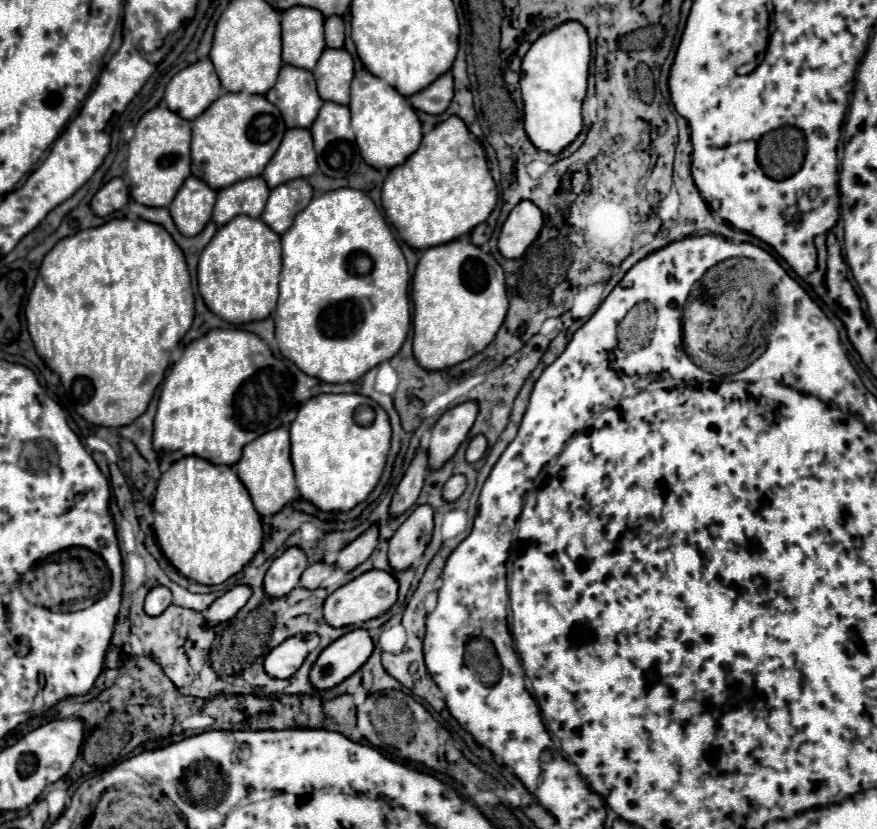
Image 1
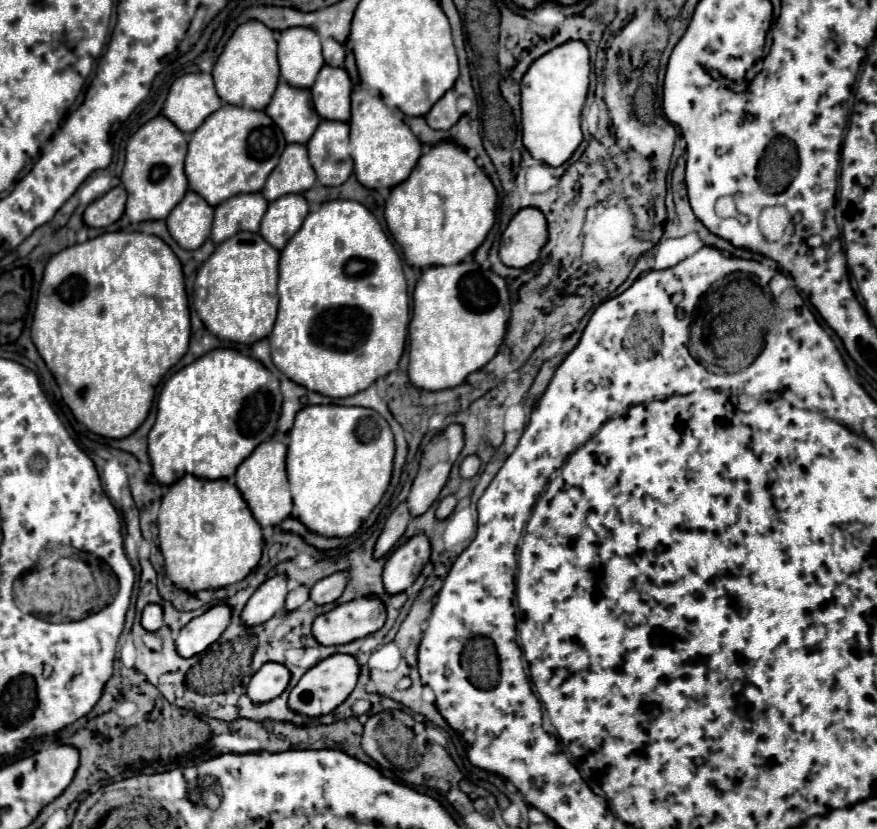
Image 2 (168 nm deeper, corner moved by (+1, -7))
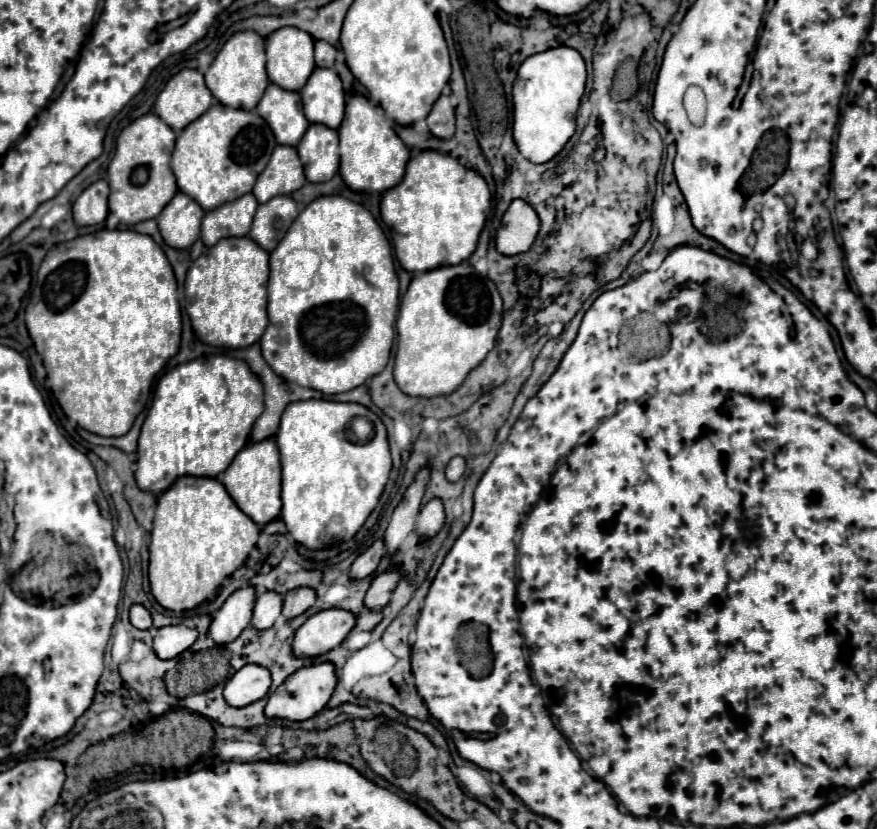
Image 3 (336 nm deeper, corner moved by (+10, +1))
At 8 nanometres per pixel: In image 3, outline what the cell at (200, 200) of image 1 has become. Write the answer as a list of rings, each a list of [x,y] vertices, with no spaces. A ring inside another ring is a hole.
[[[178,192],[156,218],[164,242],[172,248],[188,248],[200,236],[202,206],[184,192]]]

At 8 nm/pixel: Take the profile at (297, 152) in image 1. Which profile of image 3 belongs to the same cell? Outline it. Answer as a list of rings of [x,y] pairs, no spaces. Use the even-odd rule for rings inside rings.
[[[278,144],[272,152],[272,158],[264,172],[258,176],[252,194],[262,204],[280,194],[292,194],[302,188],[306,176],[302,172],[302,162],[298,160],[298,152],[292,146]]]

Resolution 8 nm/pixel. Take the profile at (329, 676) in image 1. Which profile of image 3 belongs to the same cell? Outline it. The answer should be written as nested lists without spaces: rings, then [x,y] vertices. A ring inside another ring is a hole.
[[[322,662],[322,664],[312,664],[312,666],[302,666],[294,676],[288,676],[268,698],[266,704],[266,714],[270,718],[286,718],[286,720],[308,720],[316,716],[330,700],[338,684],[336,668],[332,662]]]

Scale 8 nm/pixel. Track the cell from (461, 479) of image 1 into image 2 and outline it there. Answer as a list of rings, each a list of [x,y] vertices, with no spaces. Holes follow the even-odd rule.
[[[447,496],[447,498],[443,498],[443,500],[439,502],[437,510],[435,510],[437,520],[445,520],[445,518],[455,510],[455,504],[457,504],[457,498],[455,498],[455,496]]]

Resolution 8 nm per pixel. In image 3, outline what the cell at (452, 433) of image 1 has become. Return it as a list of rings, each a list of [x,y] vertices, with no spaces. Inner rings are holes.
[[[422,466],[416,472],[412,484],[408,486],[404,498],[398,502],[398,506],[396,506],[392,518],[390,518],[390,524],[386,528],[384,542],[386,542],[388,554],[394,554],[402,546],[406,536],[414,532],[416,518],[418,518],[418,512],[420,512],[420,502],[422,502],[422,496],[426,492],[428,482],[430,482],[430,468]]]

